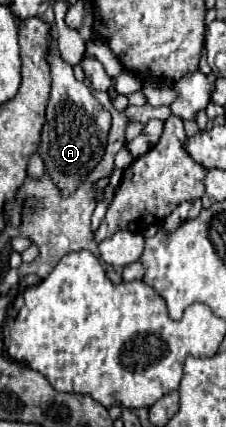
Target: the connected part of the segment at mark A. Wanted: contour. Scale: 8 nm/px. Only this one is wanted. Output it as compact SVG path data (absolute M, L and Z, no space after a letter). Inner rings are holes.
M55 51L49 53L51 63L51 99L47 105L47 121L41 133L39 155L45 163L45 171L63 197L71 195L79 185L85 183L87 175L99 165L107 133L111 127L111 113L91 95L85 83L79 83L73 75L73 67L67 65Z

